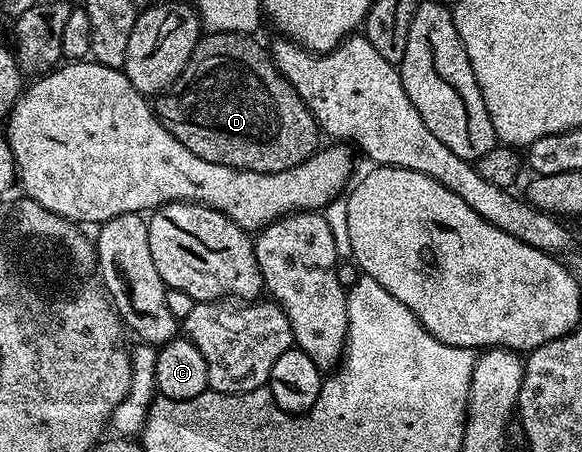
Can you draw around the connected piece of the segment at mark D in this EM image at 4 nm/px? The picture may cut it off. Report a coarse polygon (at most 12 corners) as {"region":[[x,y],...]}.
{"region":[[209,32],[156,95],[195,156],[283,172],[313,113],[256,37]]}

